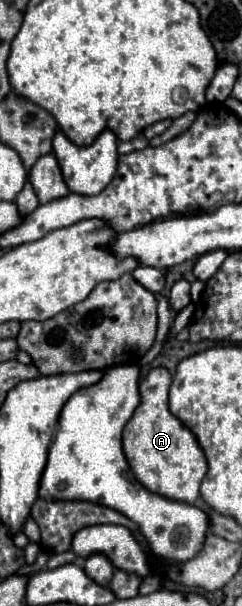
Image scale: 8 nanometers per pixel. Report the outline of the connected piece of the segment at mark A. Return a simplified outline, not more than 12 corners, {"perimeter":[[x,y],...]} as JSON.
{"perimeter":[[153,368],[123,428],[135,478],[195,504],[207,474],[193,432],[171,414],[171,374]]}

